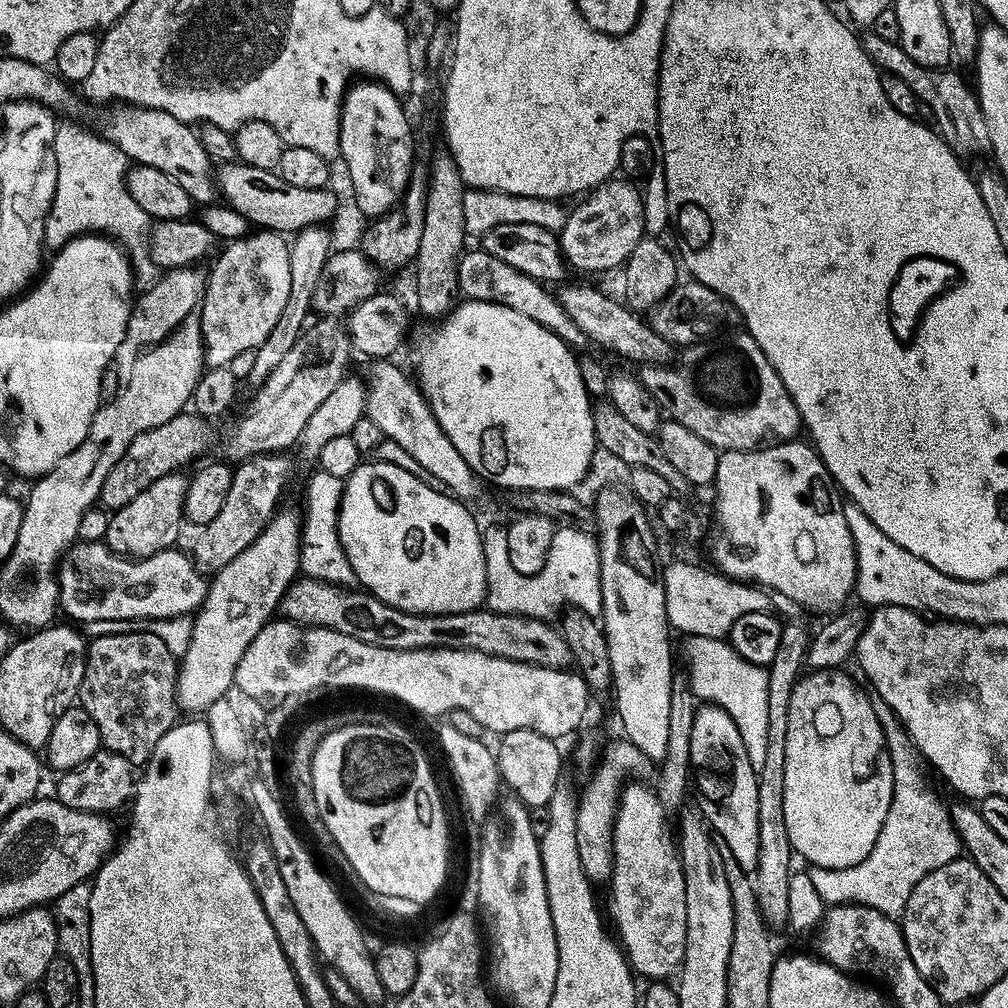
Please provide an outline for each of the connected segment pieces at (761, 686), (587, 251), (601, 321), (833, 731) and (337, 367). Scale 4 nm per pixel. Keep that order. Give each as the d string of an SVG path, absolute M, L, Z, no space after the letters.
M688 636L684 641L689 686L701 701L717 704L726 710L726 714L730 714L730 718L734 718L738 734L742 734L742 742L746 742L746 754L750 754L750 762L760 769L766 755L769 669L742 658L724 638Z
M609 178L591 189L575 209L569 211L558 233L563 259L582 272L608 272L628 261L634 246L645 237L644 200L628 178Z
M588 284L566 286L562 290L559 289L558 295L563 308L590 342L592 340L628 360L638 362L637 364L666 364L673 359L671 357L676 352L675 347L662 338L645 319L643 321L638 318L639 315L625 303L619 303Z
M821 668L807 673L801 680L797 679L792 686L792 697L789 704L789 736L786 738L785 758L785 792L784 812L786 830L789 832L789 842L792 851L797 857L805 856L809 865L817 868L849 868L866 854L874 846L878 834L882 830L882 822L886 822L886 814L890 810L892 801L892 763L888 749L884 747L884 731L878 722L878 718L872 709L872 700L862 689L856 688L856 684L840 668Z
M326 316L317 319L317 324L309 323L300 333L293 349L286 354L286 358L278 363L259 387L252 393L252 401L248 404L248 413L240 416L232 424L228 437L224 440L224 452L229 456L227 459L232 462L243 462L250 456L280 452L299 441L306 422L310 422L310 414L322 406L322 401L334 390L334 386L343 379L349 371L348 355L353 355L352 340L348 337L348 329L337 317Z

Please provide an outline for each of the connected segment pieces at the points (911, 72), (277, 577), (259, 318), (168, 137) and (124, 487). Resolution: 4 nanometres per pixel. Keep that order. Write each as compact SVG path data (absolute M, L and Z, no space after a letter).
M868 34L863 37L862 43L868 57L876 64L876 67L889 72L895 76L900 76L910 90L914 90L917 101L924 104L932 111L932 116L936 119L935 127L940 133L940 137L951 146L953 152L961 158L967 156L988 156L992 150L990 142L990 130L986 126L986 118L980 109L980 100L976 97L973 85L968 84L955 72L952 66L946 68L931 68L924 66L922 62L916 62L902 50L899 42L884 41L882 38Z
M280 510L234 562L226 562L211 577L206 598L192 621L189 648L179 657L176 669L176 707L181 713L203 713L212 702L229 695L242 654L273 619L284 591L301 571L301 547L301 517Z
M267 230L249 231L240 240L223 245L224 253L213 262L198 304L198 332L202 340L204 336L204 348L212 362L227 365L236 356L251 353L269 337L290 295L289 247L281 233Z
M120 102L108 110L104 116L102 135L111 144L118 146L118 150L122 150L122 154L126 154L129 161L137 165L156 167L168 174L186 190L193 205L203 206L217 199L214 162L206 154L199 131L193 125L174 118L174 114L166 114L157 108L141 108L135 104Z
M172 414L166 422L155 424L153 428L148 428L145 432L138 433L128 444L128 449L124 451L124 456L106 474L106 480L102 482L99 503L105 509L115 510L126 506L140 491L163 475L180 468L180 465L192 460L204 448L204 424L196 416L184 416L185 414Z

